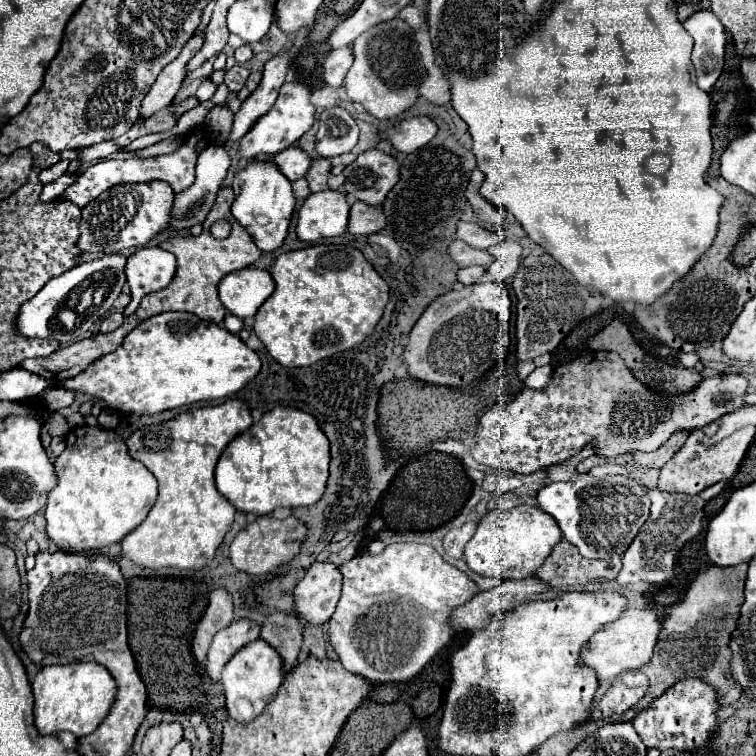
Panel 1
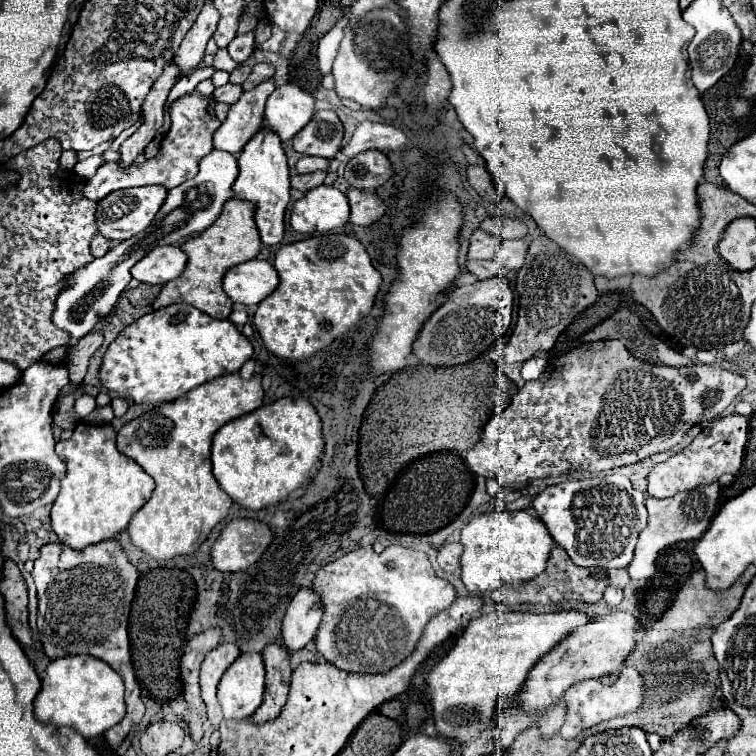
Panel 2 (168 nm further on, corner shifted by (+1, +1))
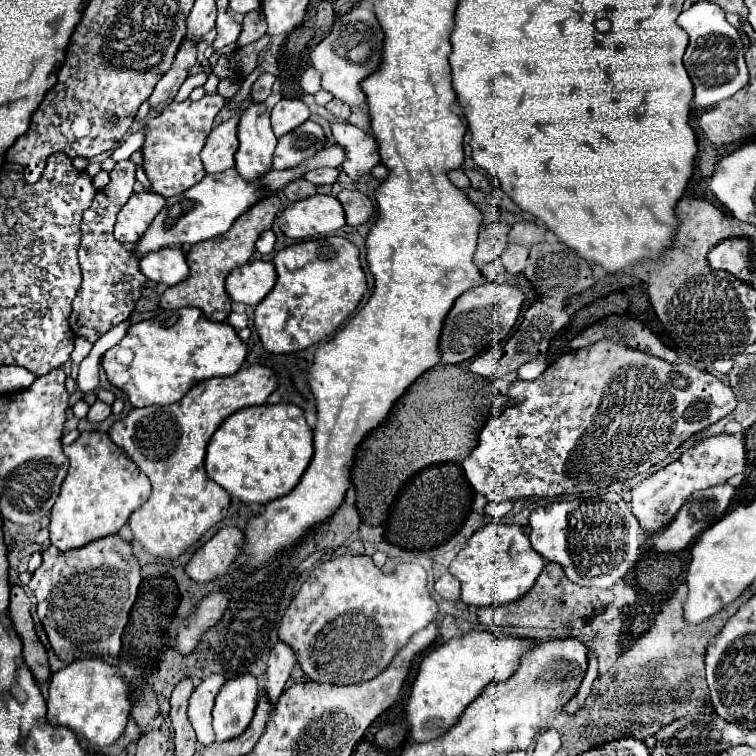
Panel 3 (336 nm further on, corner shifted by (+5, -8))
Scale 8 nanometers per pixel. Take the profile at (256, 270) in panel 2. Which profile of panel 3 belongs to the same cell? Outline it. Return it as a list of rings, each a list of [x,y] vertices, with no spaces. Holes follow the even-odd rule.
[[[253,261],[231,271],[227,277],[225,289],[231,301],[239,301],[249,307],[255,307],[273,289],[275,281],[277,281],[277,273],[273,263]]]

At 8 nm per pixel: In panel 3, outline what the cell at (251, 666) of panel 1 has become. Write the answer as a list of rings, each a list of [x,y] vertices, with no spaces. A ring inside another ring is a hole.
[[[243,673],[243,677],[233,677],[221,687],[213,707],[213,729],[217,741],[229,741],[247,729],[253,719],[257,699],[257,679],[247,673]]]

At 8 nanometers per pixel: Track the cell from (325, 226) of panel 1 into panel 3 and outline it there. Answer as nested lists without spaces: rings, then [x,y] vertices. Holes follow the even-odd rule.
[[[317,193],[283,209],[277,221],[287,237],[311,239],[341,229],[345,225],[345,213],[335,197]]]

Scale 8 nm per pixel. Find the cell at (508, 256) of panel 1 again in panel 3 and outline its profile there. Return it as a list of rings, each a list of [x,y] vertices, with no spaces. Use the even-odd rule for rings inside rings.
[[[507,245],[505,253],[501,255],[501,261],[507,269],[507,273],[521,273],[527,267],[527,257],[529,257],[529,249],[523,245]]]

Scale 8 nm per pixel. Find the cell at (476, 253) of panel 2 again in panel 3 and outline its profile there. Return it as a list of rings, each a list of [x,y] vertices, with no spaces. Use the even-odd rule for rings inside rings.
[[[495,221],[483,233],[479,233],[479,245],[477,245],[477,253],[475,253],[477,265],[491,263],[493,259],[501,257],[501,253],[507,247],[507,231],[509,231],[507,223]]]

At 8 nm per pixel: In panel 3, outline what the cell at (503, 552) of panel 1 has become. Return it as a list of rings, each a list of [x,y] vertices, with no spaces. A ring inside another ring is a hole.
[[[497,521],[471,535],[465,547],[451,561],[449,571],[461,581],[461,601],[465,605],[485,607],[505,605],[521,599],[533,587],[543,567],[543,557],[531,549],[529,537],[521,525],[507,525]]]

